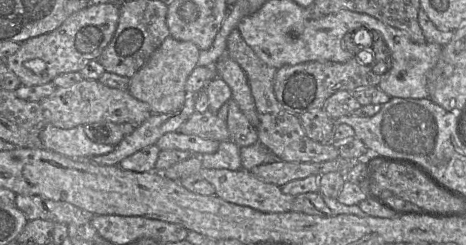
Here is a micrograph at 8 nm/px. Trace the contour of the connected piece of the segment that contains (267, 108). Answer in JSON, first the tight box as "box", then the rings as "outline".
{"box":[226,29,340,163],"outline":[[[234,29],[227,37],[226,56],[236,61],[245,72],[255,101],[259,125],[259,142],[272,151],[281,161],[323,163],[340,157],[335,144],[322,144],[310,139],[302,127],[299,116],[286,110],[274,94],[274,81],[277,70],[265,64],[244,41],[239,30]]]}

